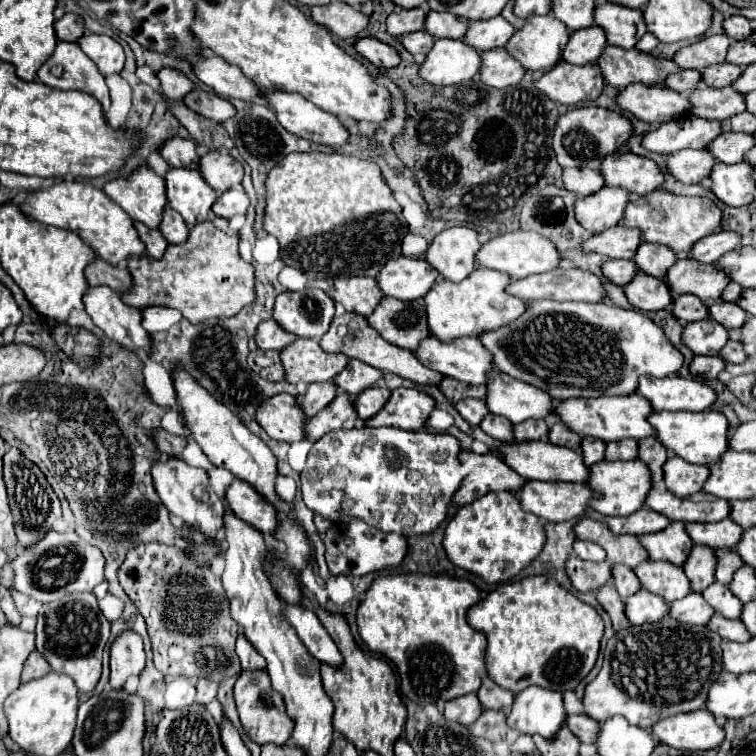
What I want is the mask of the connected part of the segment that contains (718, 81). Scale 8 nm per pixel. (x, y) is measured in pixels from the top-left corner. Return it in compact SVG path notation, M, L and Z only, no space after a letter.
M724 62L724 64L708 66L702 72L702 82L712 88L724 88L724 86L734 84L740 78L740 74L742 74L742 66L734 66L730 62Z

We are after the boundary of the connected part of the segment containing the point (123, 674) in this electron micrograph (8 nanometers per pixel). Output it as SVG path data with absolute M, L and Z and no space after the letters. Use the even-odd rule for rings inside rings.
M124 630L110 646L110 684L122 688L126 678L140 674L144 668L142 638L134 630Z

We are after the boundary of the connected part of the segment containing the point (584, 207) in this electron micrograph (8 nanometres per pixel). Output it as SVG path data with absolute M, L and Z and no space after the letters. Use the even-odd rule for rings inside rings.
M604 186L592 196L576 202L576 220L590 232L600 234L624 218L630 192L624 188Z

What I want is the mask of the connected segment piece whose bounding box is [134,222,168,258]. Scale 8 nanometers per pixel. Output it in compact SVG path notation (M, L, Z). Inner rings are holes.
M134 222L136 230L138 230L138 236L142 238L142 242L146 244L146 250L152 258L160 258L168 246L168 242L164 240L164 236L160 234L160 230L152 230L152 228L146 228L142 222Z

